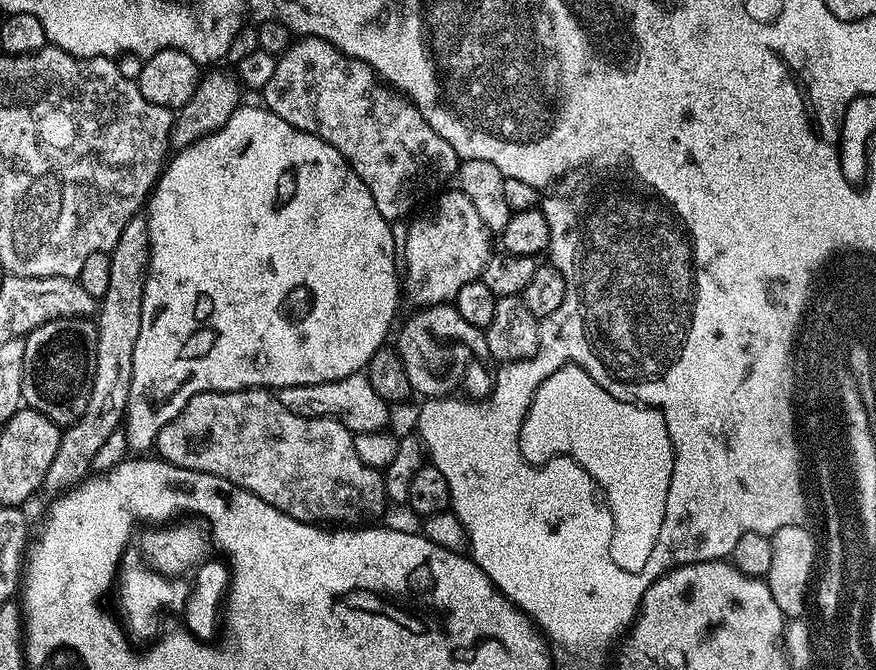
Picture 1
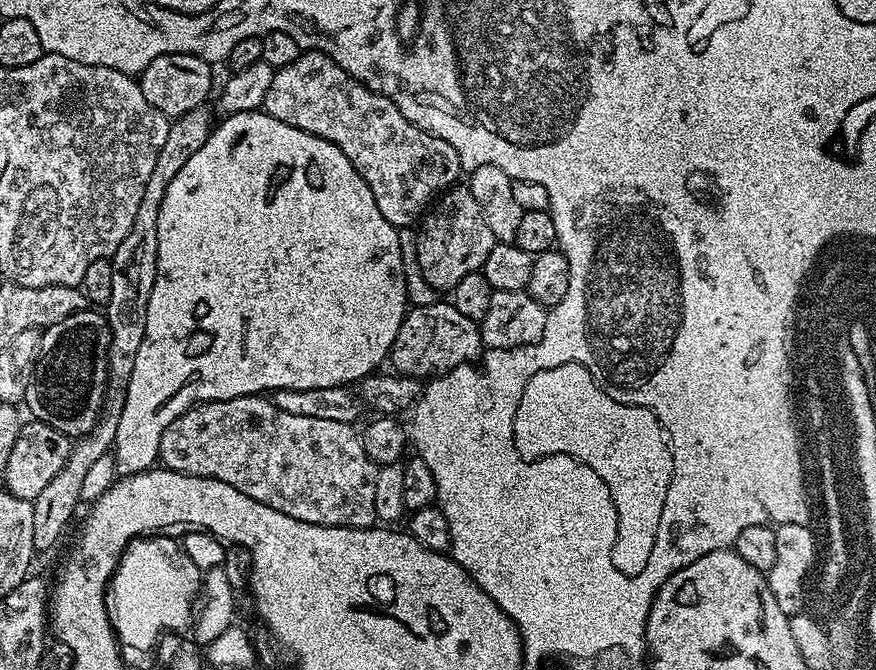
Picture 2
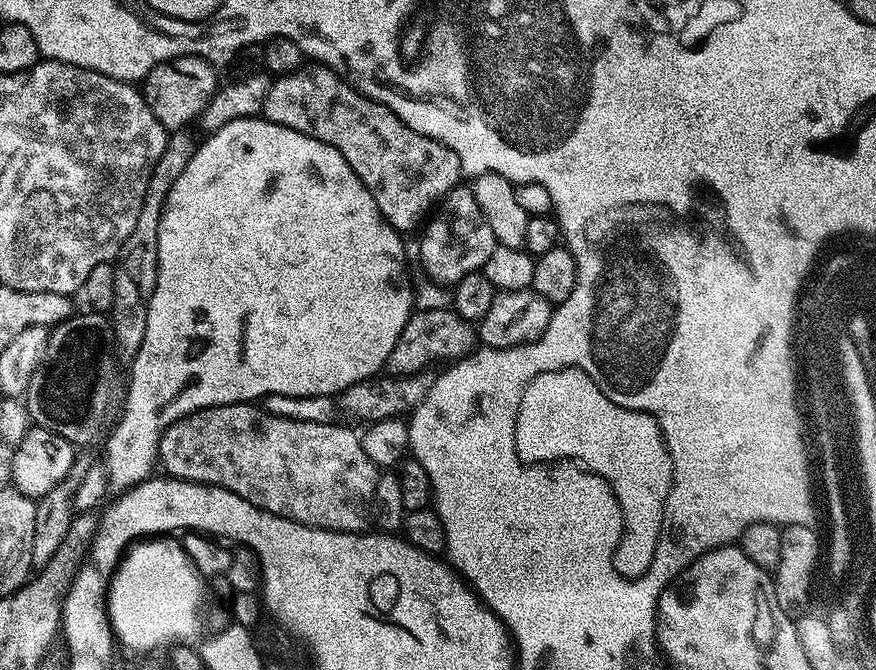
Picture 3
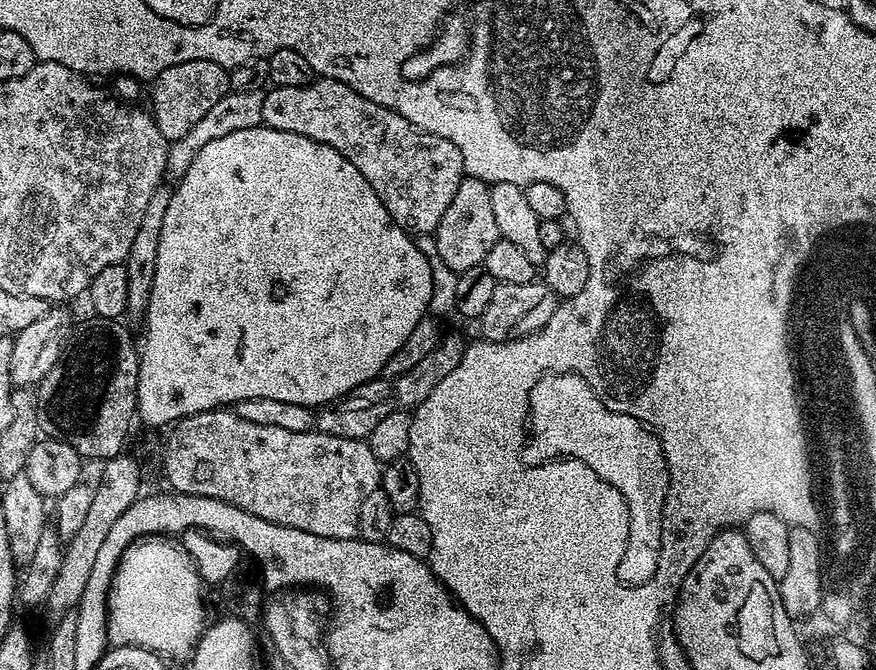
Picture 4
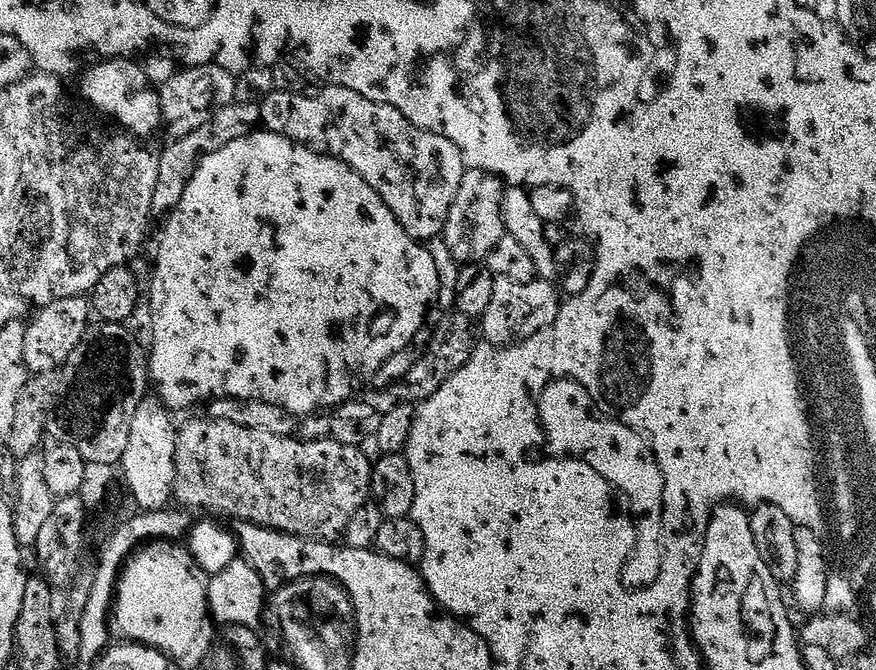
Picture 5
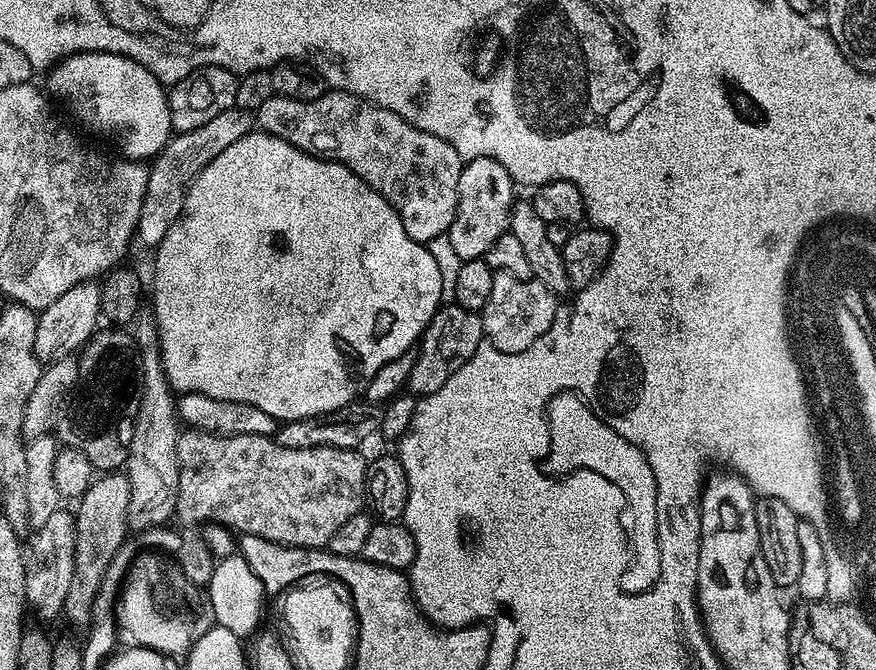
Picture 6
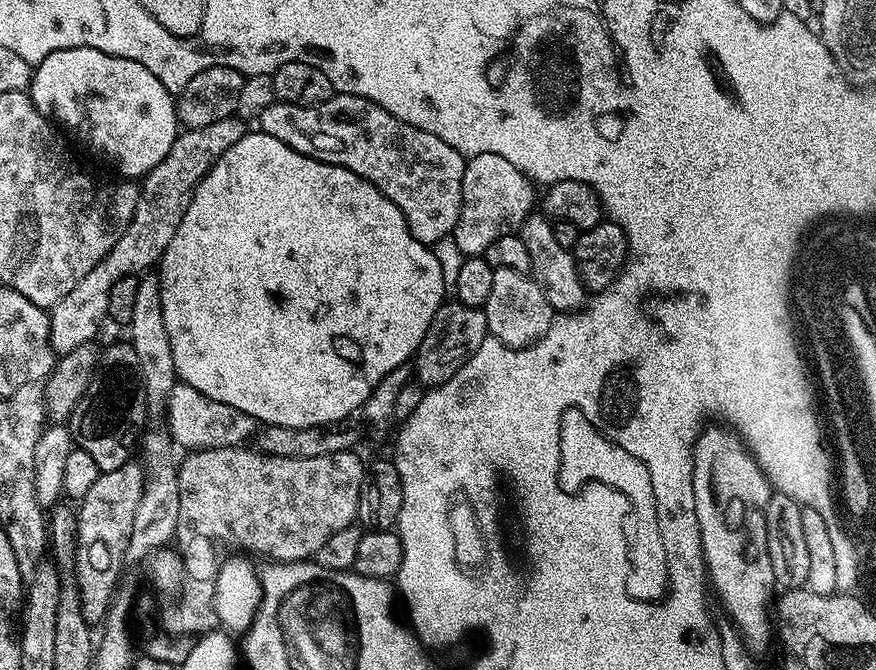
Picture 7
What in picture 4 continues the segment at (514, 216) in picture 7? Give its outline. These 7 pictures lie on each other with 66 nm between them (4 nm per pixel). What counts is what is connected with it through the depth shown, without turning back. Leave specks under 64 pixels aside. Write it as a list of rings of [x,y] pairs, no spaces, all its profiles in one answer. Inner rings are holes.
[[[465,175],[450,206],[446,206],[446,214],[442,214],[442,222],[438,222],[434,235],[437,255],[450,270],[459,274],[483,264],[486,254],[490,254],[490,246],[500,240],[498,222],[494,222],[494,209],[490,203],[489,181]]]

